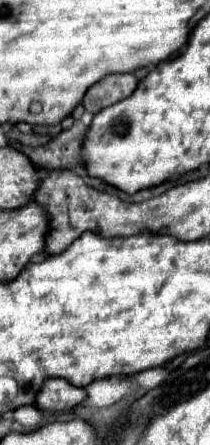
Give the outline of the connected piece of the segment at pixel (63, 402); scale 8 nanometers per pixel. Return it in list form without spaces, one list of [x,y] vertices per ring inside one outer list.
[[[49,377],[43,381],[43,387],[37,393],[35,405],[43,411],[59,413],[79,405],[85,399],[85,389],[75,387],[61,377]]]

